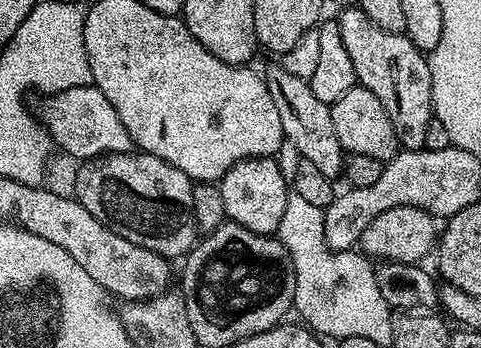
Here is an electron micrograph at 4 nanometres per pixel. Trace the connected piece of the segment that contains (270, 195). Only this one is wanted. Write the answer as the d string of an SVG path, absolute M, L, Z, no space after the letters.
M277 157L245 158L221 178L218 186L224 196L224 212L229 221L240 224L257 234L277 235L284 208L288 205L291 187L287 175L282 174Z

